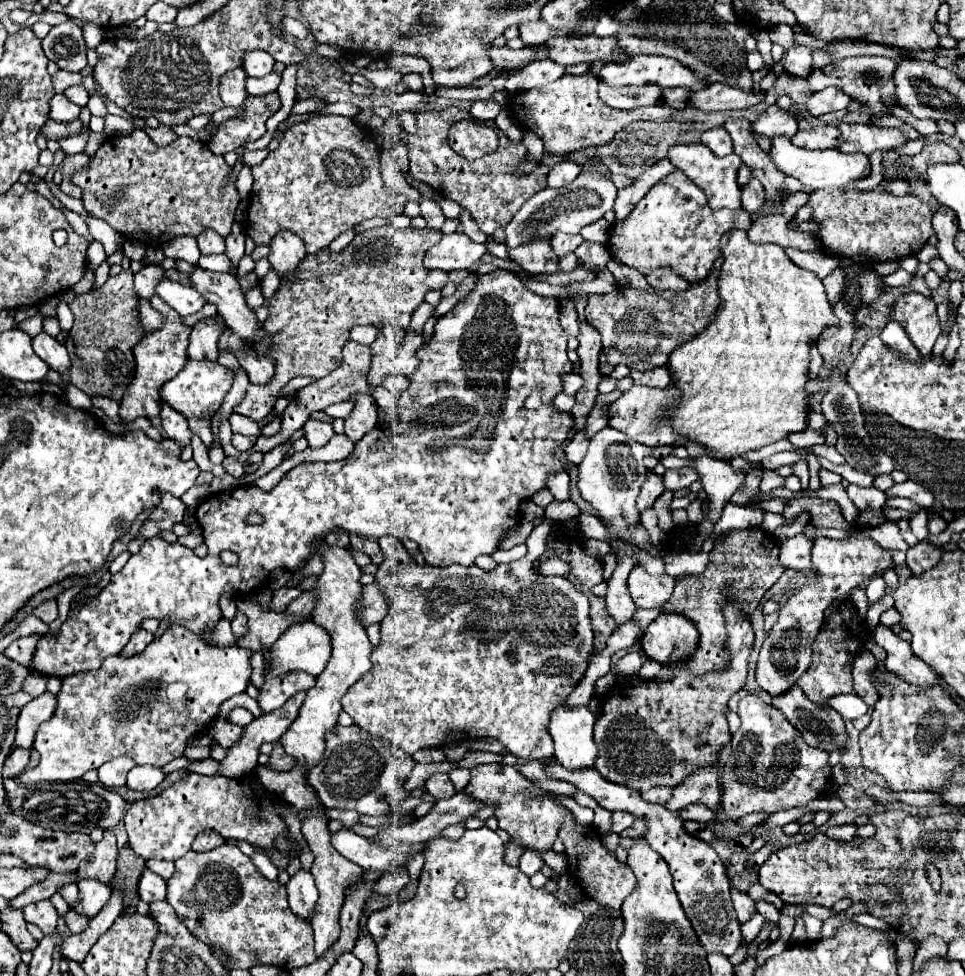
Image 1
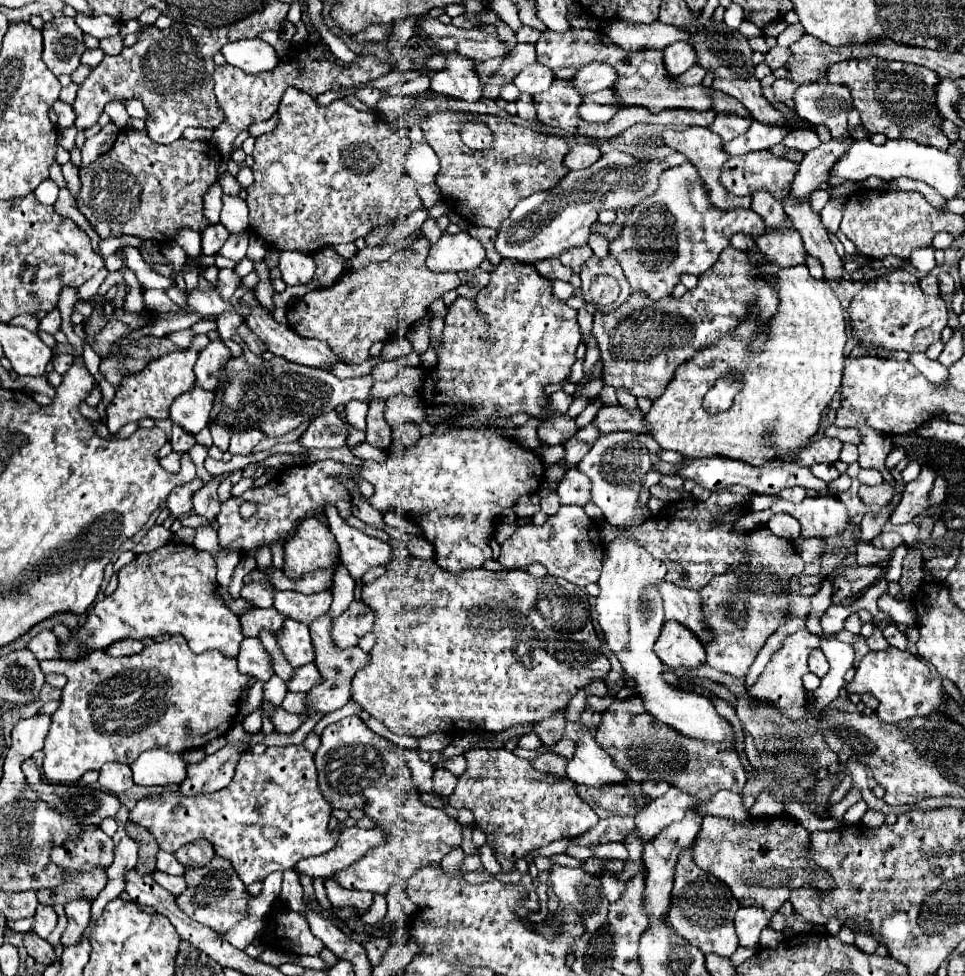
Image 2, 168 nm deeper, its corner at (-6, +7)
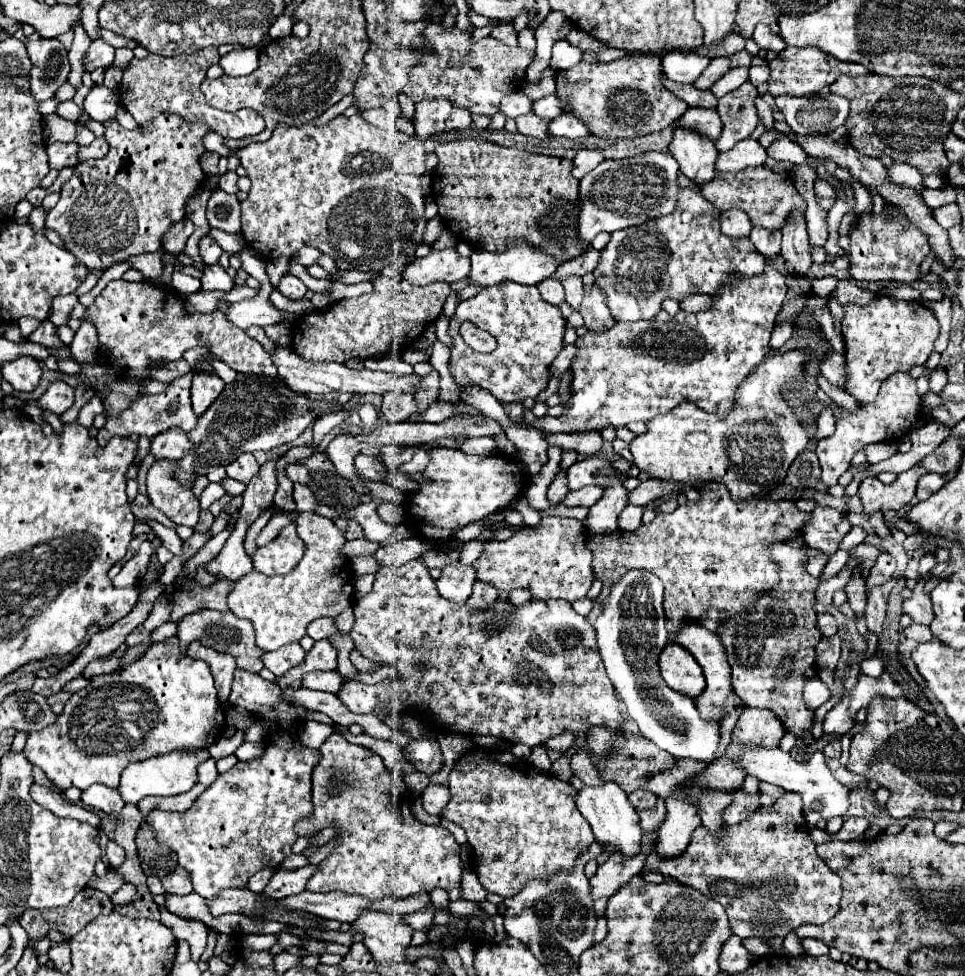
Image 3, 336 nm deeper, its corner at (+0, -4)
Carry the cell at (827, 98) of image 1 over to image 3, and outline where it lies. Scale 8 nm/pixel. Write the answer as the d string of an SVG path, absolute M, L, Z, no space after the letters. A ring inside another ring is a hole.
M813 94L813 96L777 96L777 108L783 112L785 122L795 134L829 134L837 126L845 124L849 116L847 98L837 94Z

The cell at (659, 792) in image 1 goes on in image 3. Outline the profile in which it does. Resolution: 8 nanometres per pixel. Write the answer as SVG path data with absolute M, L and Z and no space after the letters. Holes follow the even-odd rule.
M635 790L633 794L629 794L629 800L635 808L641 808L641 810L647 810L647 808L653 808L655 802L657 802L657 796L647 792L647 790Z

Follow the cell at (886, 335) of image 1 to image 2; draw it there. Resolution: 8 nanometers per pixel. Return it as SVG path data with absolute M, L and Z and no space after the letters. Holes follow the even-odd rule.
M911 353L911 363L931 381L931 383L945 383L947 381L947 367L943 367L939 361L931 361L925 357L925 353Z

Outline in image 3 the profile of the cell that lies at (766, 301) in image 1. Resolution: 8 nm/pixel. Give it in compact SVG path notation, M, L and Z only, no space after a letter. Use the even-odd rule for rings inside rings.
M795 348L789 352L777 352L763 360L751 374L740 384L735 393L735 408L723 422L713 422L713 416L697 408L693 402L685 400L671 412L663 416L655 416L647 422L647 432L639 434L631 442L633 462L649 472L653 478L687 482L687 484L703 484L703 482L723 482L731 492L733 500L749 498L749 496L765 496L775 490L787 476L793 460L807 448L809 434L795 412L783 398L783 392L791 388L791 384L805 382L807 384L807 364L815 354L807 348ZM735 442L735 454L729 454L727 448Z

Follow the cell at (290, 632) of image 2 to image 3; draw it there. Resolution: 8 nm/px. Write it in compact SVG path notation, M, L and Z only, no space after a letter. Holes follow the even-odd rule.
M291 642L291 644L285 644L273 652L267 652L263 656L263 664L267 670L271 670L273 674L277 676L283 676L287 670L299 666L305 658L305 650L301 648L299 642Z

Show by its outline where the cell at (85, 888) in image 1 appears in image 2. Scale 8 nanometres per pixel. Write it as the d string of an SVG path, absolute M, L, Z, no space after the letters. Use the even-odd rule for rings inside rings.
M75 899L69 905L65 905L67 915L67 929L61 935L61 945L73 945L81 943L81 937L91 921L91 903L87 899Z

